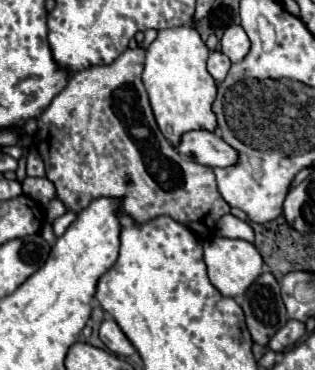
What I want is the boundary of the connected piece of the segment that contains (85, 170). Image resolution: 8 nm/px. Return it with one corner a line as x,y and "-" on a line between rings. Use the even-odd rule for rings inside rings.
141,46
137,48
127,48
115,62
111,64
103,64
103,66
91,66
87,70
81,70
77,74
73,74
67,82
67,86
53,98
53,102
45,108
45,112
37,118
37,138
35,138
35,144
37,144
37,150
45,162
45,170
47,170
47,180
53,182
55,186
55,192
57,192
57,200
61,200
69,210
73,210
75,214
79,214
83,208
89,206
91,200
97,200
97,198
119,198
123,208
127,210
127,214
133,216
135,222
147,222
151,218
157,218
161,214
165,216
171,216
175,218
177,222
185,224
189,230
193,230
199,238
211,238
215,234
215,224
217,220
229,212
229,204
221,198
219,190
217,190
217,184
215,184
215,176
213,176
213,170
207,168
207,166
201,166
197,162
193,162
189,156
183,156
179,154
167,140
165,136
159,132
157,124
155,124
155,118
153,118
153,112
151,112
151,106
149,106
149,100
147,100
147,92
143,88
143,82
139,80
141,78
141,72
143,72
143,60
145,60
145,50

